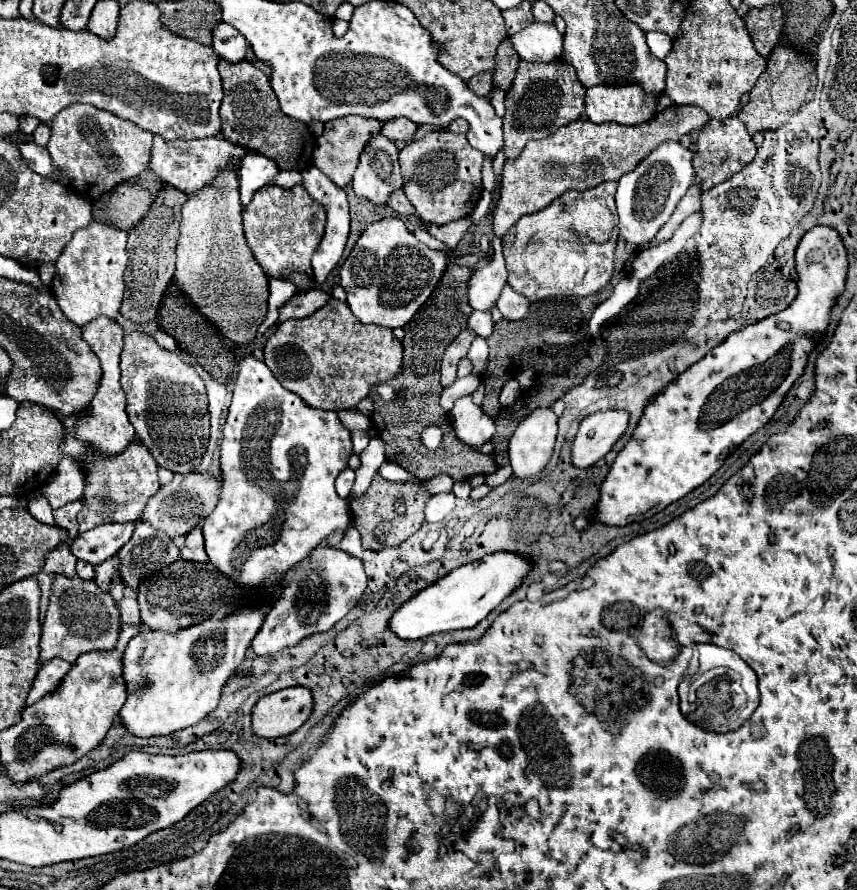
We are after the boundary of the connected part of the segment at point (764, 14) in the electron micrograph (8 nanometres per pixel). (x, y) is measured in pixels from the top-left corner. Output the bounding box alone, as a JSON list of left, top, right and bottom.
[744,6,784,58]

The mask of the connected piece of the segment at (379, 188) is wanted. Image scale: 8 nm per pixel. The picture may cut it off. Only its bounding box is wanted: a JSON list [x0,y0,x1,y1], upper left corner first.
[354,134,404,206]

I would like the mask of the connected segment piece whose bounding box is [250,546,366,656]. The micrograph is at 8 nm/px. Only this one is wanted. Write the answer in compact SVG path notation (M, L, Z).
M318 546L308 558L304 558L292 570L282 594L274 600L264 624L252 640L252 650L256 656L276 654L284 648L296 646L302 638L328 632L338 620L342 620L362 598L366 590L366 574L360 558L352 558L338 548Z

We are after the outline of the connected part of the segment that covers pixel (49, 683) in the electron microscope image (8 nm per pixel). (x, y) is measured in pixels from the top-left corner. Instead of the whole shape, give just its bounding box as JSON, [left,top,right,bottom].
[26,660,70,706]

